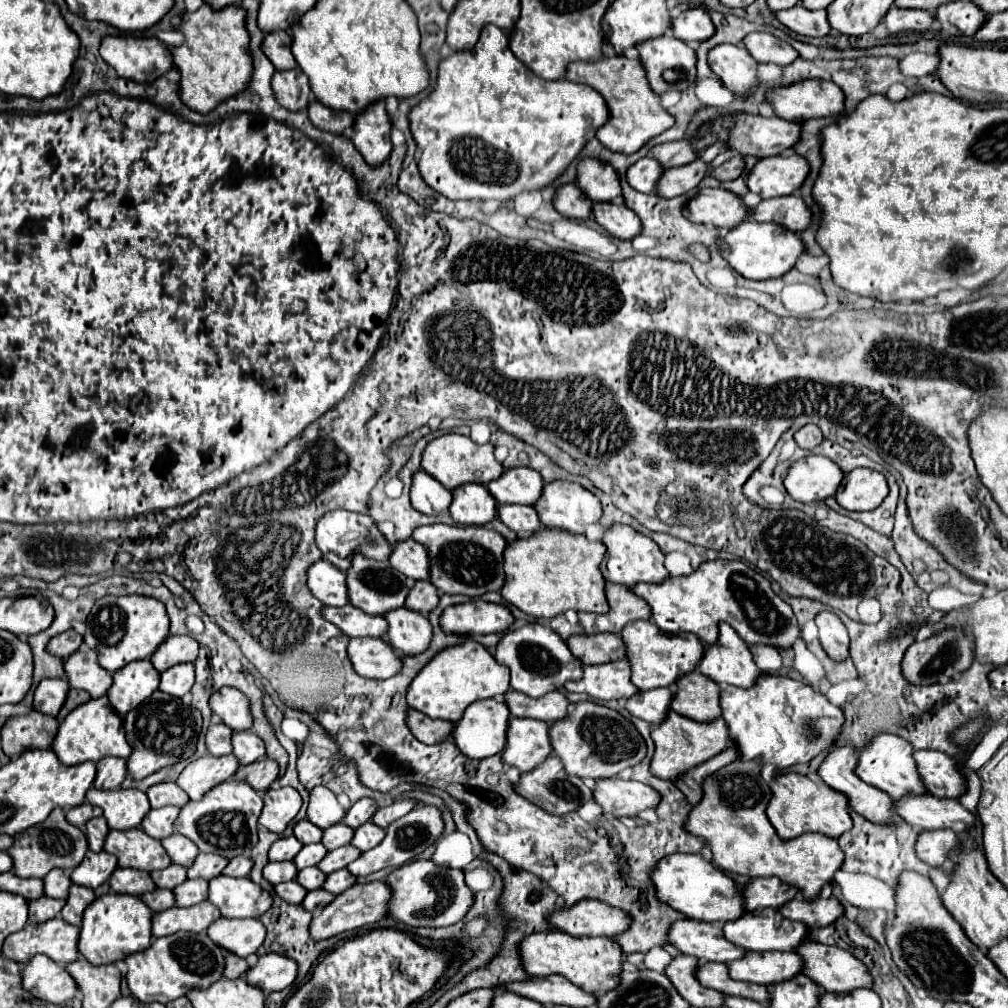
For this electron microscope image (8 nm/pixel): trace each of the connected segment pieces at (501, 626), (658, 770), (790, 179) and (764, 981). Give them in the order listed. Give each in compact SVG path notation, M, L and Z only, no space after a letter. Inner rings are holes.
M472 599L468 603L446 607L440 615L440 627L444 633L456 635L488 635L504 633L514 623L514 617L506 605Z
M670 711L660 725L652 727L652 739L656 745L656 751L654 751L654 757L650 763L650 773L654 777L668 779L668 781L674 781L678 775L704 763L706 759L718 755L720 751L724 751L730 745L728 727L722 717L708 721L708 723L700 723L700 721L688 719L684 715L678 715L676 711Z
M800 155L790 157L764 157L748 173L748 189L762 199L792 195L808 175L806 159Z
M748 951L744 959L730 963L728 969L730 977L736 981L772 987L800 975L804 971L804 961L798 953Z

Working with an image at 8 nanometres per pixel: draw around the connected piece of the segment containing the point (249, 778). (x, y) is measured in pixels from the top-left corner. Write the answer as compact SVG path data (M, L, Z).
M260 759L256 763L250 763L246 767L240 767L238 773L234 775L236 781L244 781L256 791L268 791L270 785L278 779L280 767L272 759Z

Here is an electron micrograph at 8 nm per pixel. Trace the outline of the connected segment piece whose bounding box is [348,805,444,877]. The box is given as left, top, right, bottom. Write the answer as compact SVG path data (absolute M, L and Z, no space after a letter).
M418 805L416 809L412 809L408 815L404 815L402 819L398 819L396 823L392 823L386 829L386 837L380 845L376 845L370 851L364 851L356 861L352 861L348 865L348 871L356 877L366 877L374 871L380 869L398 869L400 865L416 859L426 847L434 845L440 835L444 833L444 821L442 821L442 811L434 805Z

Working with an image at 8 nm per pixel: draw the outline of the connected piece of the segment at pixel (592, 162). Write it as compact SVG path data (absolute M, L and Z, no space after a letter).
M580 159L576 167L576 183L594 203L612 201L622 195L618 173L612 165L602 163L600 159Z

